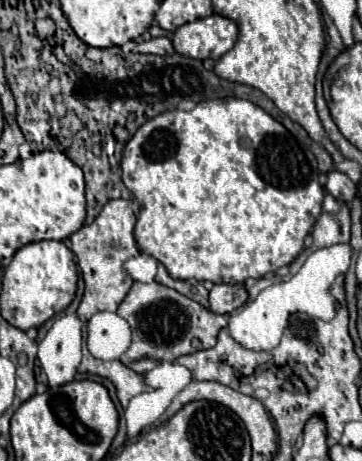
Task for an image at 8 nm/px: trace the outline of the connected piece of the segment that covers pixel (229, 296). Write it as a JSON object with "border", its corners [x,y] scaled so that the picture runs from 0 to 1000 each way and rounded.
{"border":[[[591,618],[580,627],[580,675],[602,683],[630,683],[669,666],[685,649],[674,618]]]}

